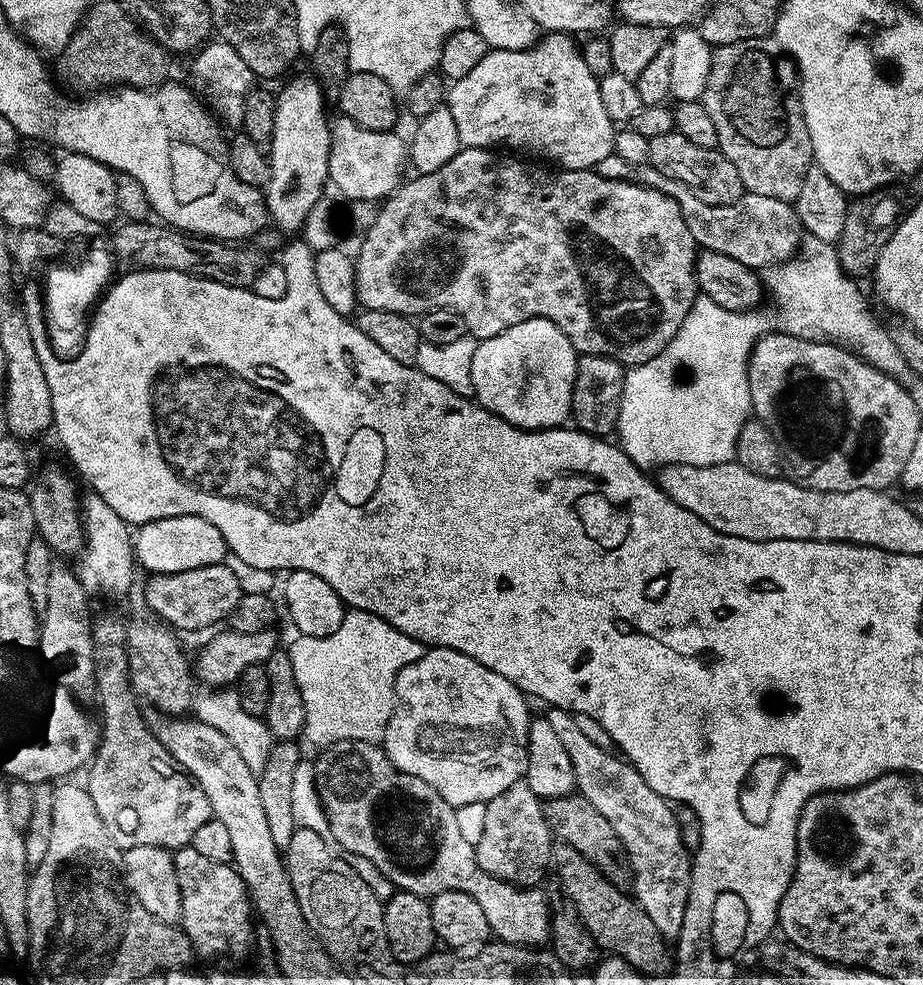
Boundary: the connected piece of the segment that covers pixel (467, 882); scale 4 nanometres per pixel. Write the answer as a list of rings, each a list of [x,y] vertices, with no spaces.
[[[347,740],[329,744],[321,752],[324,753],[314,760],[316,789],[330,822],[332,840],[337,845],[340,843],[345,853],[358,854],[374,862],[384,877],[402,892],[413,892],[425,898],[443,892],[470,894],[470,898],[482,906],[489,933],[497,941],[521,946],[544,946],[549,943],[552,927],[549,897],[544,897],[539,887],[521,888],[519,884],[511,884],[486,874],[486,870],[478,866],[474,845],[466,842],[466,838],[462,838],[462,833],[458,831],[455,808],[448,805],[446,798],[442,798],[434,786],[422,782],[422,778],[414,778],[414,774],[396,771],[394,762],[390,762],[379,743]]]

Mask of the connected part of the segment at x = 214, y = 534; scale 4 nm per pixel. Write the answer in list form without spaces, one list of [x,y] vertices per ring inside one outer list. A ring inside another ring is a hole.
[[[175,516],[139,525],[134,532],[135,563],[148,574],[178,574],[182,570],[198,570],[198,566],[214,566],[226,560],[222,530],[206,518]]]

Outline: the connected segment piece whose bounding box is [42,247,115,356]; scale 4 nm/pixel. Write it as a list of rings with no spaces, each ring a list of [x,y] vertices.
[[[107,247],[104,248],[92,249],[78,266],[51,265],[49,267],[51,269],[46,274],[42,290],[43,324],[50,324],[50,334],[56,348],[66,352],[68,356],[78,352],[84,334],[84,317],[91,313],[93,306],[111,283],[110,276],[115,266],[114,258],[111,251]]]

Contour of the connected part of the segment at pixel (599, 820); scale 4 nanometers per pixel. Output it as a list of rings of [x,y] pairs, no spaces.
[[[575,792],[562,799],[545,801],[544,817],[553,837],[561,844],[573,846],[612,885],[623,889],[631,885],[632,868],[621,840],[614,833],[610,822],[586,797]]]

